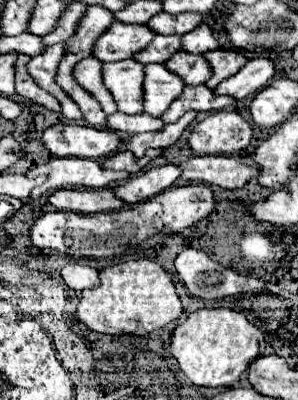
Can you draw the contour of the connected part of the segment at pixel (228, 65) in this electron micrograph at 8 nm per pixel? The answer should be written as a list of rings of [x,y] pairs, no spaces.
[[[225,49],[209,51],[203,57],[207,59],[207,63],[213,69],[211,79],[205,83],[209,89],[215,89],[223,79],[235,75],[247,63],[247,59],[239,51],[225,51]]]

